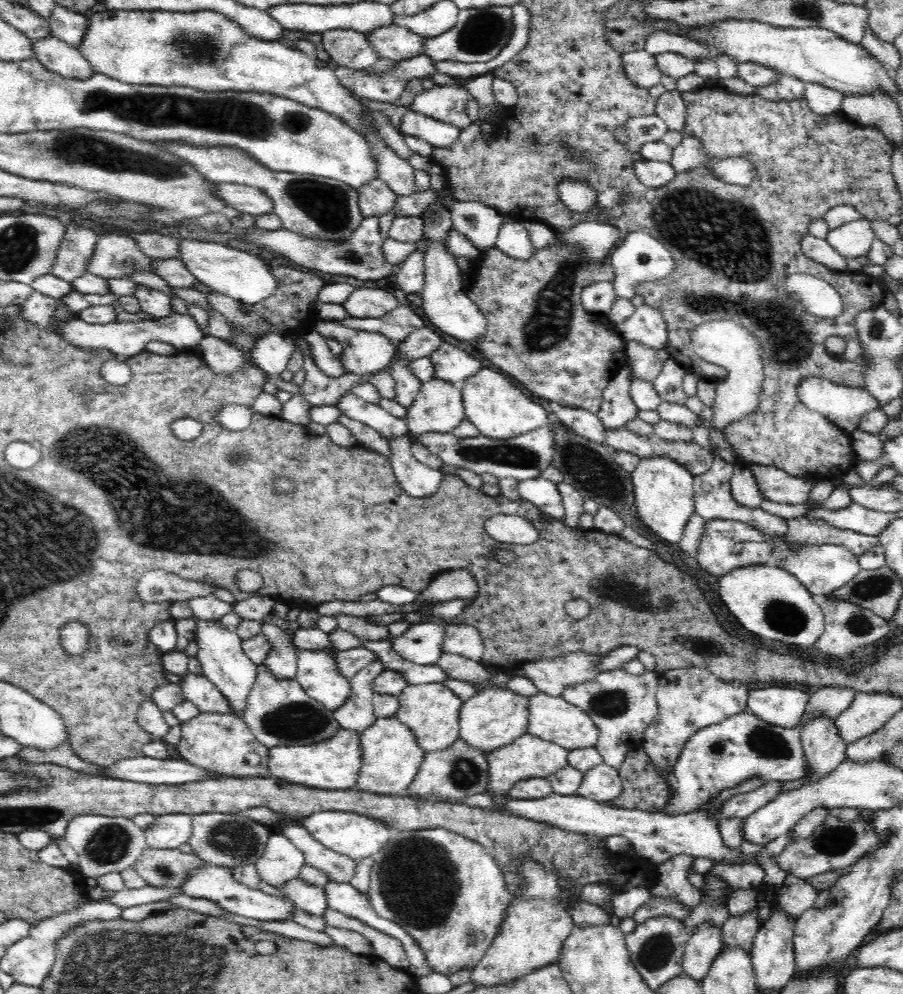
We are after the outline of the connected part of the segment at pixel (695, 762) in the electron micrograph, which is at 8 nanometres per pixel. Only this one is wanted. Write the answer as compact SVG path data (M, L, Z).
M743 711L715 725L705 726L688 738L688 742L684 744L684 748L682 748L682 752L680 752L672 770L676 783L675 798L666 806L664 814L676 816L700 811L704 804L712 802L721 790L734 788L734 786L748 780L748 778L762 777L765 781L798 780L807 777L810 771L801 745L801 729L774 726L760 720L749 711Z

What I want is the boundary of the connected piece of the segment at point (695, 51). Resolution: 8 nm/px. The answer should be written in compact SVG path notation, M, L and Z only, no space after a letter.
M666 30L649 34L643 49L651 55L676 52L695 61L711 56L709 50L698 41L692 41L688 37L682 37L682 35Z

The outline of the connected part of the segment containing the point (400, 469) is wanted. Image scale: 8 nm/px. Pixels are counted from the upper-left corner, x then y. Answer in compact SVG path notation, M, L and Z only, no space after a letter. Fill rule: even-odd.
M408 434L391 438L389 446L394 475L410 496L424 498L440 490L443 473L422 464L412 456Z

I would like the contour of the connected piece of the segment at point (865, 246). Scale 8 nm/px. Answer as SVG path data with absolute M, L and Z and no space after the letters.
M860 217L841 227L829 229L825 238L838 253L848 258L866 256L875 239L872 220Z

